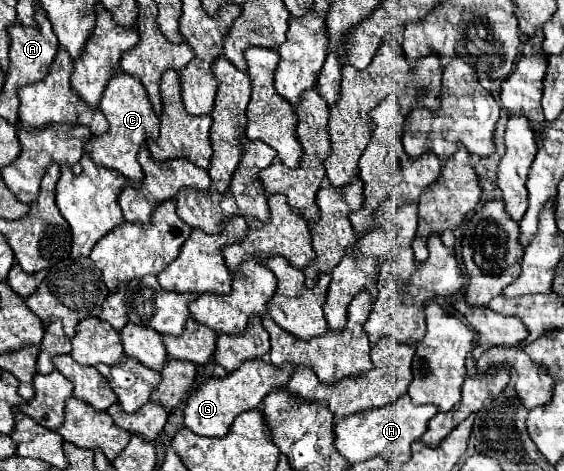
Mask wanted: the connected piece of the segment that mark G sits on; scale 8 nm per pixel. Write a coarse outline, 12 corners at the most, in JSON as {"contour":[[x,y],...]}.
{"contour":[[261,358],[207,378],[187,398],[185,426],[221,438],[279,386],[291,366]]}

